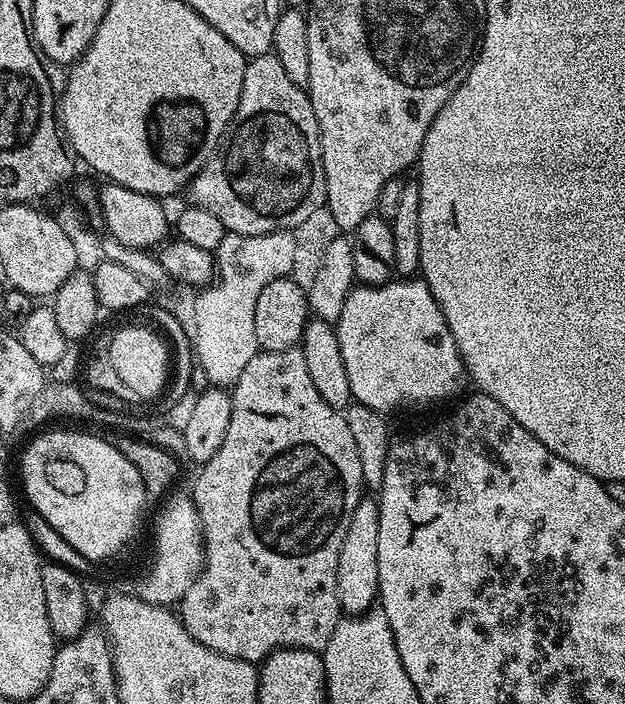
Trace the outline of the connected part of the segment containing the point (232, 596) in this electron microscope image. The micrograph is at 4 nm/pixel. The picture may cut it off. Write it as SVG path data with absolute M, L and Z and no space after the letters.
M297 346L290 350L277 352L257 351L254 358L242 370L242 374L231 385L232 413L230 426L226 429L226 438L218 446L218 454L210 458L199 469L190 488L190 495L196 504L198 518L201 522L201 534L204 542L203 571L178 603L178 615L184 629L195 640L202 642L210 650L223 656L245 660L259 665L277 648L305 648L311 652L323 653L334 626L342 619L342 609L338 602L338 554L342 550L342 538L346 538L346 529L350 527L350 518L365 495L366 485L362 478L362 462L358 459L358 445L354 443L354 434L350 434L348 417L339 408L331 408L322 394L318 394L306 367L306 358L302 358L302 348Z

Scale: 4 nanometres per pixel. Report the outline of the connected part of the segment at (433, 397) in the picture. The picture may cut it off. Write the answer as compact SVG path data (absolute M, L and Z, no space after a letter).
M393 278L387 284L353 287L334 327L342 362L346 362L346 379L350 382L353 401L370 410L389 414L395 408L412 408L415 404L455 401L465 391L464 384L469 383L454 334L446 326L446 314L442 314L442 306L434 302L434 294L430 294L430 286L422 278Z

